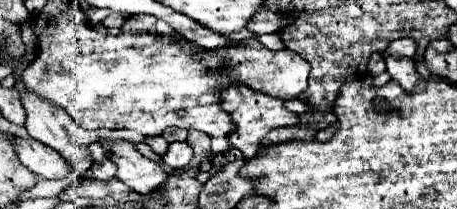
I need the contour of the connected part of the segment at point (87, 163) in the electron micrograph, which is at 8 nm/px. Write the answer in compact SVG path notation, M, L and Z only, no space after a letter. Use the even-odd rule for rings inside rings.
M23 87L23 91L21 91L21 103L23 103L25 111L27 111L27 123L25 123L25 127L27 127L29 135L31 135L33 139L37 139L37 141L41 141L41 143L49 145L51 149L59 151L59 153L61 153L61 155L63 155L63 157L73 165L73 171L75 171L77 175L83 175L83 173L87 173L87 171L89 171L89 167L91 167L93 159L91 159L91 155L89 155L87 147L89 147L89 143L93 143L95 139L125 139L134 144L142 143L145 140L144 135L127 129L81 129L81 127L77 127L77 125L75 125L75 121L71 121L69 113L65 113L65 109L61 109L61 107L57 107L57 105L49 103L49 101L47 101L47 99L43 99L41 95L37 95L35 91L29 91L29 89L25 89L25 87Z

